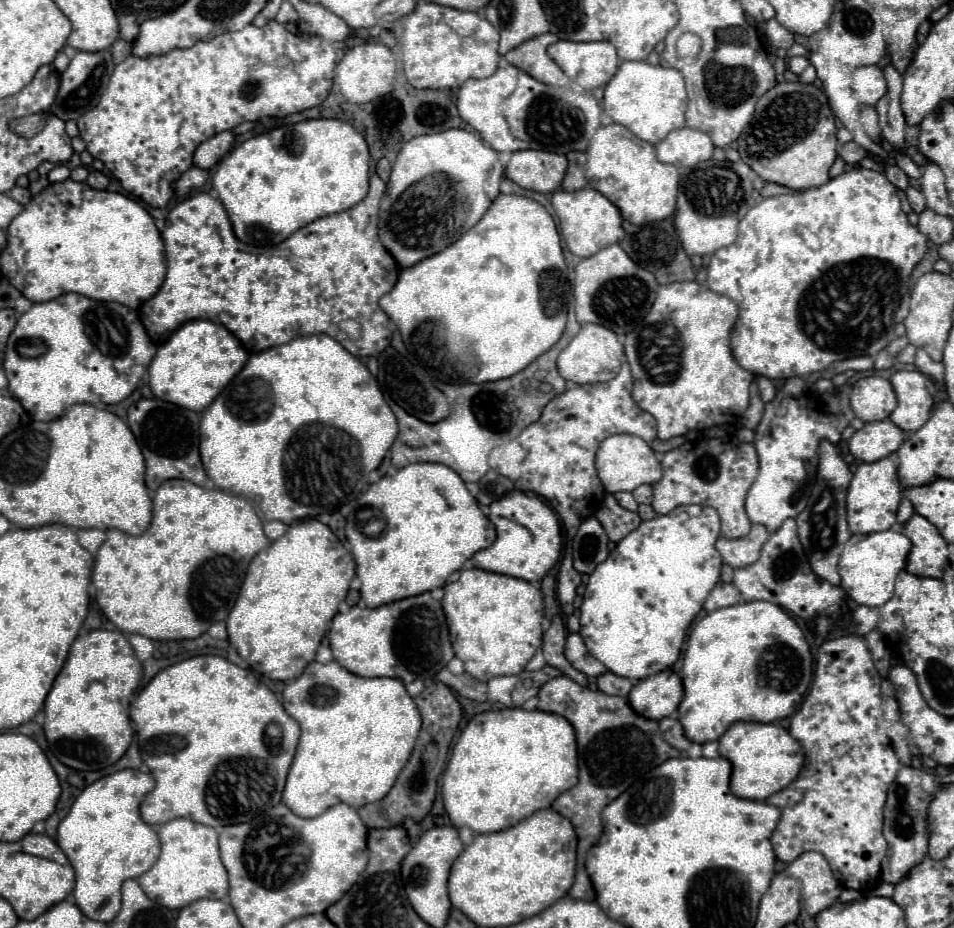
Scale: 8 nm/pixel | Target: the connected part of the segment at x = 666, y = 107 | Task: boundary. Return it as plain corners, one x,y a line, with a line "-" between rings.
623,61
615,77
605,85
603,111
615,123
627,127
633,135
647,143
659,143
669,131
687,127
689,83
683,81
677,69
649,65
647,61

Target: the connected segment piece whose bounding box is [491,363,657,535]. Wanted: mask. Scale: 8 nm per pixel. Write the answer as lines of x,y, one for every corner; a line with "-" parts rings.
623,363
623,367
621,367
621,371
619,371
619,375
615,377
615,379
611,379
611,381
607,381
607,383
595,383
595,385
579,385
579,387
575,387
575,389
569,389
569,391
565,391
565,393
561,393
559,397
555,397
547,407
545,407
543,411
543,415
541,415
541,419
537,421
537,423
531,423
517,439
513,439
511,443
507,443
505,445
505,449
500,448
500,444
504,444
503,439
491,439
491,444
496,443
497,447
500,449
500,454
497,453
494,459
491,459
491,467
500,475
505,475
505,477
509,477
513,483
515,483
515,487
519,489
519,491
531,491
531,493
535,493
535,495
539,495
539,497
543,497
557,513
559,513
559,517
561,517
561,521
563,521
563,525
565,525
565,529
567,529
567,533
569,535
575,535
577,533
577,529
579,529
579,525
583,523
583,519
587,519
587,517
591,517
591,515
595,515
595,511
599,509
599,505
601,505
601,501
603,501
603,495
605,495
605,489
603,489
603,485
599,483
599,477
597,477
597,471
595,471
595,451
597,451
597,447
599,447
599,443
605,439
605,437
609,437
609,435
613,435
613,433
631,433
631,435
637,435
637,437
641,437
643,441
647,441
647,443
651,443
655,437
657,437
657,427
655,427
655,419
651,417
651,415
647,415
643,409
639,409
637,407
637,403
633,401
633,397
631,397
631,391
633,391
633,379
631,379
631,371
629,371
629,367
627,367
627,363

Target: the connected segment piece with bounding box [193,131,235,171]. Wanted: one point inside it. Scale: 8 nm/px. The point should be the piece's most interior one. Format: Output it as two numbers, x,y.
207,155

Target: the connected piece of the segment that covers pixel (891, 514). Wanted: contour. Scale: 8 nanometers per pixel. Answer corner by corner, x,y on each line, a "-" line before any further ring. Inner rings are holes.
893,457
875,461
875,463
859,463
857,473
853,475
847,491
847,523
851,533
875,533
875,531
887,531
897,521
897,507
901,503
901,483
897,479
897,463

